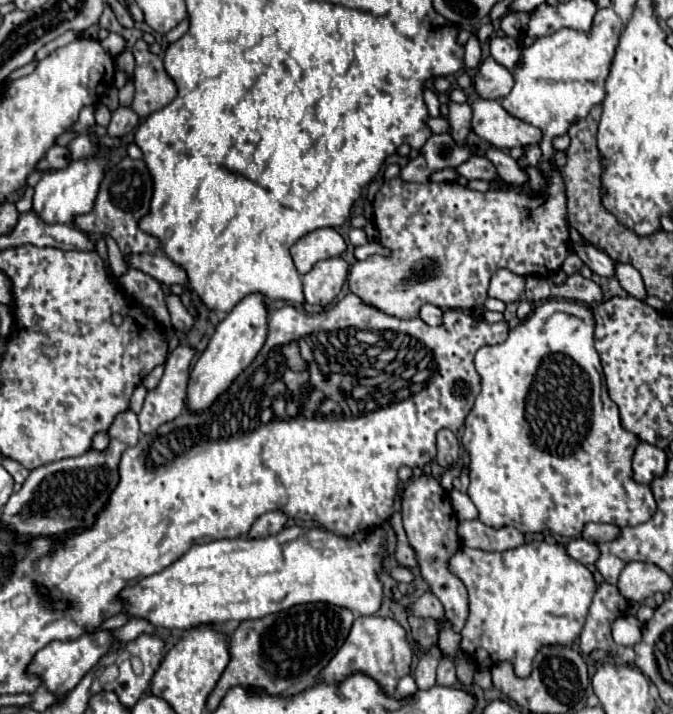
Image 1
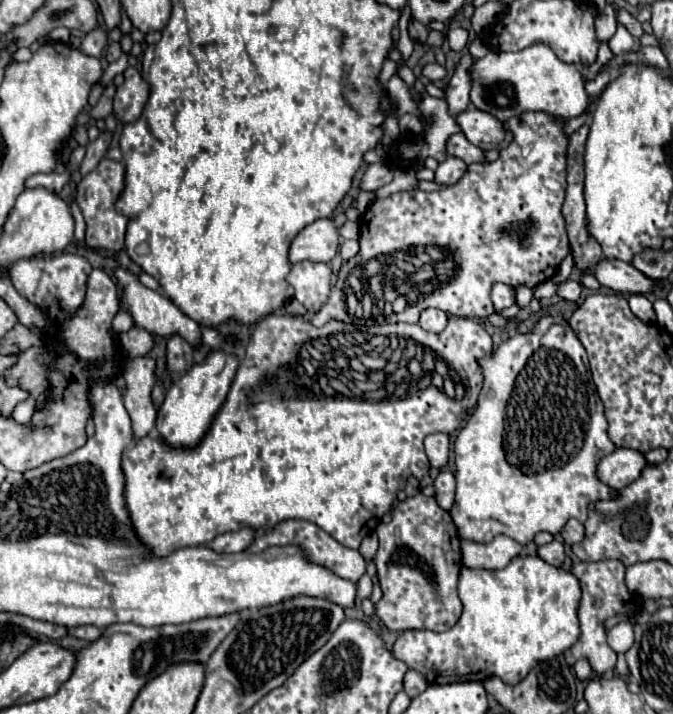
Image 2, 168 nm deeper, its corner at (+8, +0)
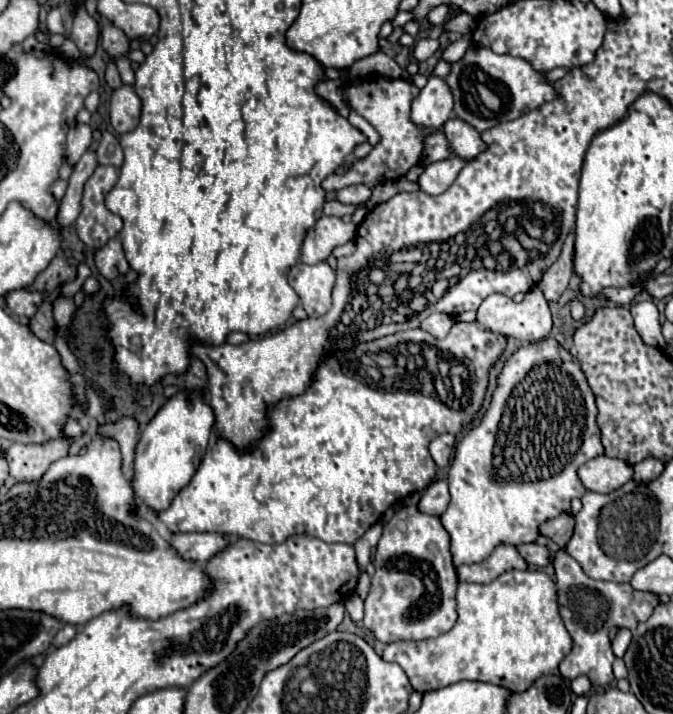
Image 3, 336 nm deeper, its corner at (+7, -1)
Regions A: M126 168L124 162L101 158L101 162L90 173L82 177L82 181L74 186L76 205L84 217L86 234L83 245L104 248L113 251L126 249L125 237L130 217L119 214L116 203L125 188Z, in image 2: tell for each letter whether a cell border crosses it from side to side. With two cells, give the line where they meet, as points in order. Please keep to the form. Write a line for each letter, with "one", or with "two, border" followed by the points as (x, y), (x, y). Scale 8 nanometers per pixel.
A: one

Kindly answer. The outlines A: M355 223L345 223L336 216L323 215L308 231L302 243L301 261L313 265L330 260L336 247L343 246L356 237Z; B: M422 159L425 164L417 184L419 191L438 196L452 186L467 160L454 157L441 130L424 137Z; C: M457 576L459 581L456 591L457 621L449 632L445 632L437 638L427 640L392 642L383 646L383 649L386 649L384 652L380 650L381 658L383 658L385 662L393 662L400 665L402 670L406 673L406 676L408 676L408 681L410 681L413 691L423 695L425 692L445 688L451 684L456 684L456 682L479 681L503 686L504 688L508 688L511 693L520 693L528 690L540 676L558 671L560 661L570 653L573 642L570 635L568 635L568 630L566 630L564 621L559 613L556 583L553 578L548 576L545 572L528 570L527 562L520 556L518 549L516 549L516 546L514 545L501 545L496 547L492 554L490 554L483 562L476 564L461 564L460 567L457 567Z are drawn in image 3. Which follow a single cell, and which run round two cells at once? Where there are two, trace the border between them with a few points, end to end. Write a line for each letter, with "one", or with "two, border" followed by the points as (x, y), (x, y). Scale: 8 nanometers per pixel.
A: one
B: two, border (452, 154), (450, 157), (425, 164)
C: two, border (527, 569), (504, 571), (488, 583), (459, 582)

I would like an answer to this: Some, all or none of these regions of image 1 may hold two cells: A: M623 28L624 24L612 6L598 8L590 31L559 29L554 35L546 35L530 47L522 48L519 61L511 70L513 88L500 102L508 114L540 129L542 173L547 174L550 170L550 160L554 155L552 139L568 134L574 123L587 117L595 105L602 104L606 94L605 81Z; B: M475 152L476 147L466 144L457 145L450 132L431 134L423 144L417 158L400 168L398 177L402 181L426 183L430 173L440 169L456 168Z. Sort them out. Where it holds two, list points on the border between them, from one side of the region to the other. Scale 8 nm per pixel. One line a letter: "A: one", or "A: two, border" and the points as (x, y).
A: one
B: one

